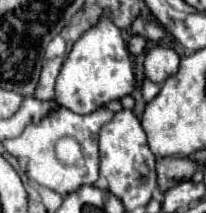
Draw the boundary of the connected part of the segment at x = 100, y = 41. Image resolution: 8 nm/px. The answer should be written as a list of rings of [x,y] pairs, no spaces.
[[[103,16],[97,22],[97,26],[89,28],[75,42],[73,50],[63,62],[63,68],[57,76],[55,100],[59,102],[59,106],[69,108],[77,114],[91,114],[113,100],[121,100],[123,96],[129,96],[133,88],[135,88],[135,74],[121,30],[113,22],[109,22],[107,16]]]

